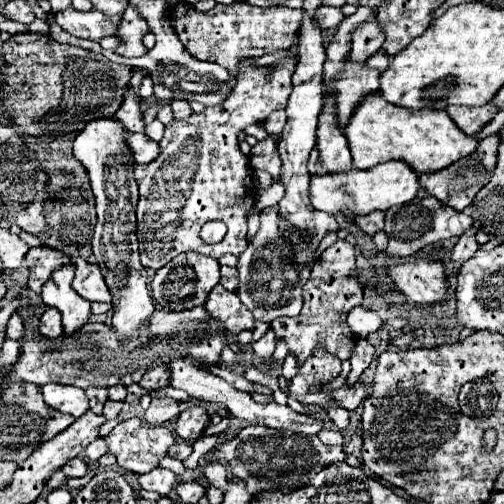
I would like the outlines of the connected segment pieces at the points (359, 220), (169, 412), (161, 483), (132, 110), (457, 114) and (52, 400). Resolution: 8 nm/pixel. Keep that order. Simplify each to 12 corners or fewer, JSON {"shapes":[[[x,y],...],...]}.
{"shapes":[[[385,213],[355,217],[355,225],[369,237],[383,229]],[[153,397],[143,421],[163,425],[181,411],[169,397]],[[155,469],[139,475],[145,491],[169,495],[177,475],[169,469]],[[131,93],[125,95],[117,119],[127,131],[145,133],[141,103]],[[493,103],[447,107],[465,135],[475,135],[499,113]],[[47,383],[41,393],[49,407],[75,419],[89,411],[79,387]]]}

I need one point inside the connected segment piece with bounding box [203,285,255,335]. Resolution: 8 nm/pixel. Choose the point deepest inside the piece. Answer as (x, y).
(223, 306)

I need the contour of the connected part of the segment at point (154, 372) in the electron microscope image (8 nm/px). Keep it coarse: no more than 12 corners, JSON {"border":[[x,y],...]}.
{"border":[[165,365],[149,369],[139,381],[145,391],[169,387]]}

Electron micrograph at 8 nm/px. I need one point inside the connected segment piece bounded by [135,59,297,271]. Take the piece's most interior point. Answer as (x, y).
(201, 175)

